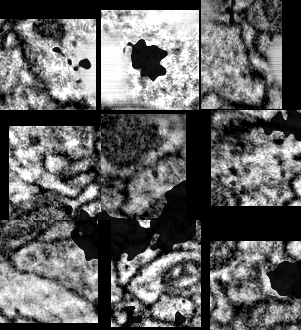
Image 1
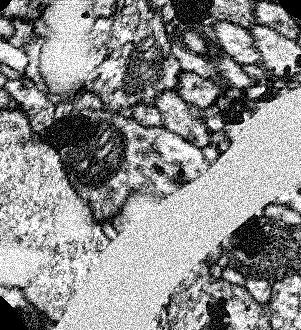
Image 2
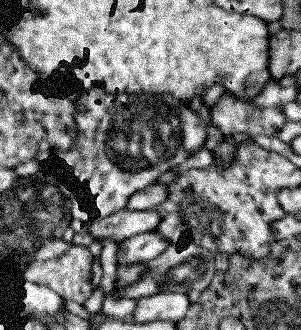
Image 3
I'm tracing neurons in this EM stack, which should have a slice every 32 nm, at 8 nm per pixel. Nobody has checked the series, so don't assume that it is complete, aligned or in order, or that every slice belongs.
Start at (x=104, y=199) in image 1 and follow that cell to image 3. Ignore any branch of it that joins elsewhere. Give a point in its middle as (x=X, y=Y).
(x=149, y=199)

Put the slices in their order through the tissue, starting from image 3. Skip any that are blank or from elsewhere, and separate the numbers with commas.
3, 2, 1

